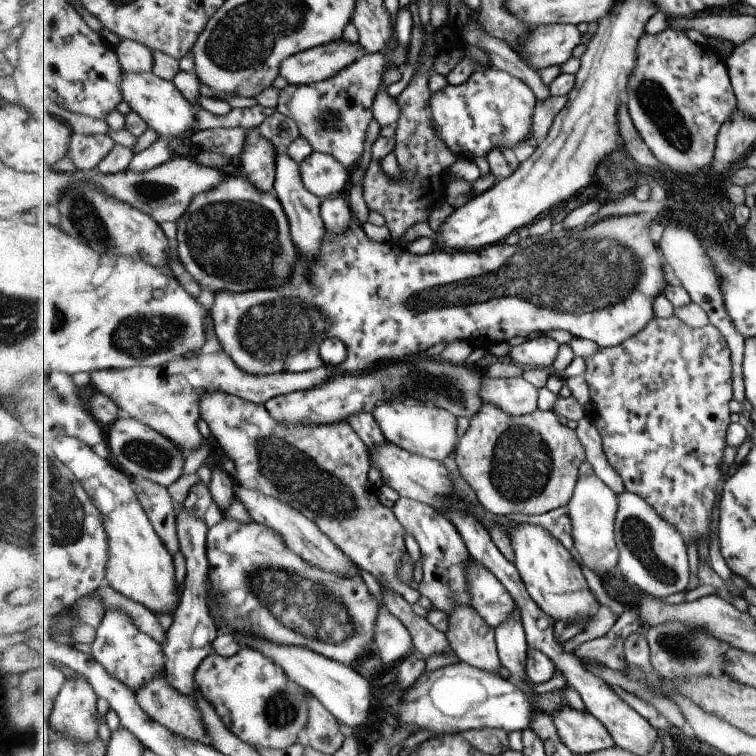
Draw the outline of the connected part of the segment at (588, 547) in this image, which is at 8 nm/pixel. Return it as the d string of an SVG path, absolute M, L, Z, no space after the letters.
M594 473L583 474L579 477L573 498L567 507L572 524L573 548L577 551L582 564L598 576L617 571L620 564L620 549L616 540L618 494Z

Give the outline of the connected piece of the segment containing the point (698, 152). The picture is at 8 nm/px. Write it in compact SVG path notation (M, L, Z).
M667 28L661 34L646 32L637 48L637 56L637 68L629 78L629 92L625 97L630 118L638 134L665 168L682 176L706 174L716 156L719 130L738 109L727 58L717 49L712 50L709 46L693 42L686 31L677 32L672 28Z

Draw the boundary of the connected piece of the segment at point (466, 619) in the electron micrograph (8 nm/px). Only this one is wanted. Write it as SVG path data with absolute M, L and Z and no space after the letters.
M461 604L448 615L446 635L460 661L499 675L501 659L495 640L496 629L469 604Z

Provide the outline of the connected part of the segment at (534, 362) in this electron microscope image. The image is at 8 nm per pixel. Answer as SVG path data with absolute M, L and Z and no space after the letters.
M548 337L526 340L523 344L511 348L509 360L525 368L532 366L551 371L559 356L560 345L558 341Z

